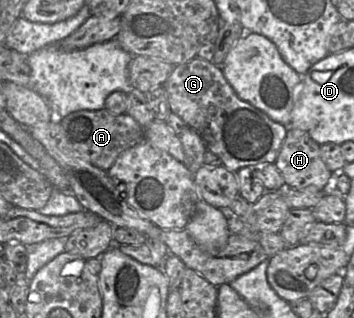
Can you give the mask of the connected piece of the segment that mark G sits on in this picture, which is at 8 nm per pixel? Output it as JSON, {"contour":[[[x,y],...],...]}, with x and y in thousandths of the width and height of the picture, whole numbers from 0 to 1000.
{"contour":[[[551,179],[525,198],[497,204],[460,274],[472,289],[483,349],[571,431],[585,472],[610,484],[644,535],[667,544],[686,525],[777,509],[811,428],[811,399],[771,381],[698,318],[681,314],[633,242],[624,208]]]}

